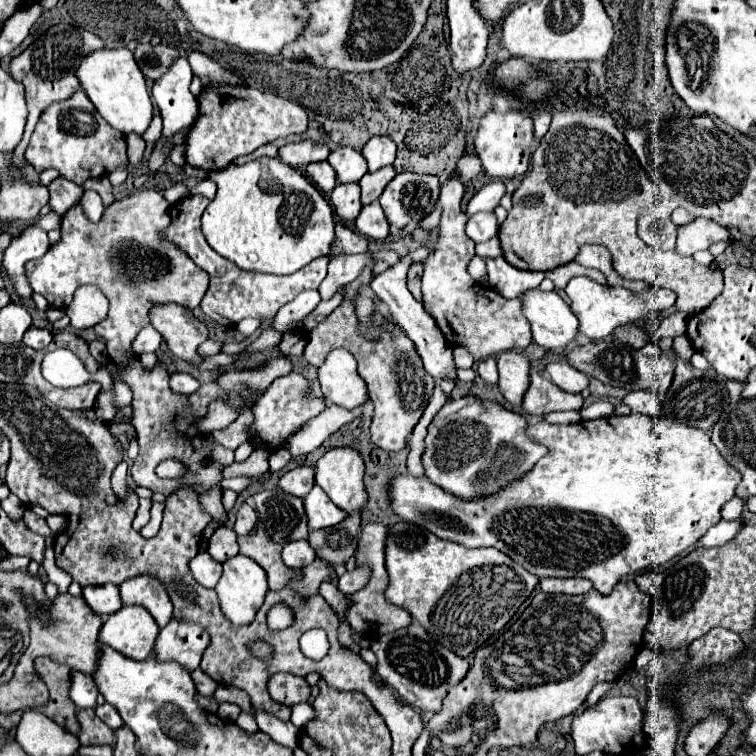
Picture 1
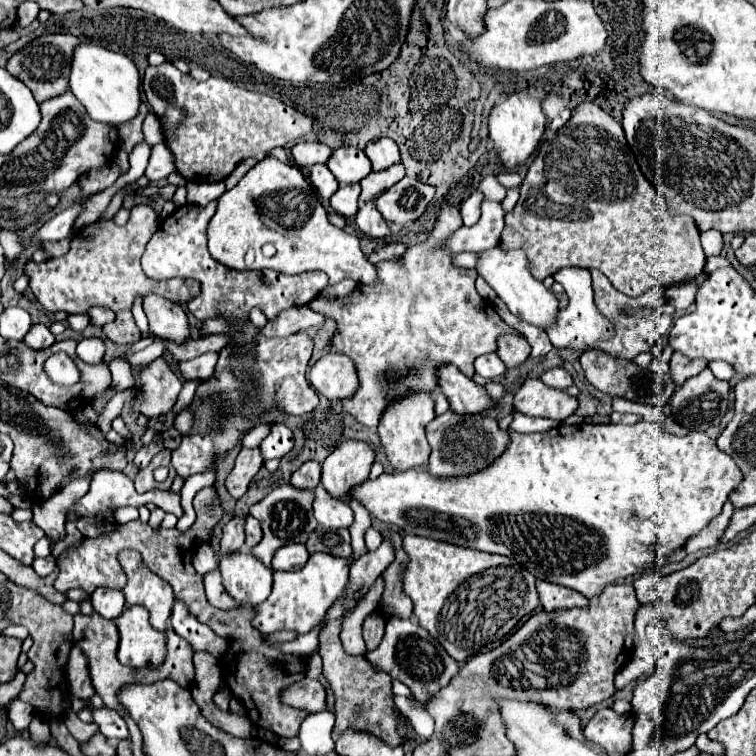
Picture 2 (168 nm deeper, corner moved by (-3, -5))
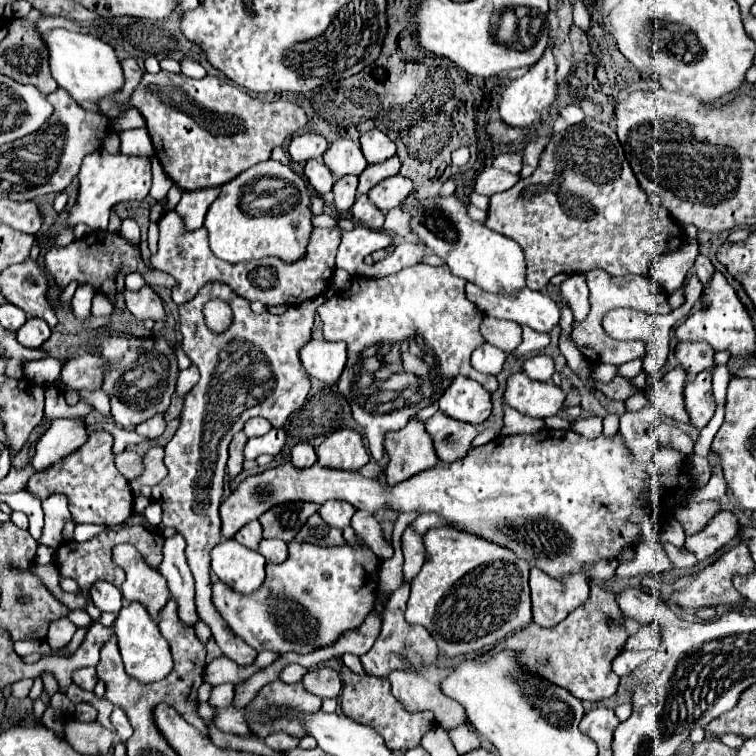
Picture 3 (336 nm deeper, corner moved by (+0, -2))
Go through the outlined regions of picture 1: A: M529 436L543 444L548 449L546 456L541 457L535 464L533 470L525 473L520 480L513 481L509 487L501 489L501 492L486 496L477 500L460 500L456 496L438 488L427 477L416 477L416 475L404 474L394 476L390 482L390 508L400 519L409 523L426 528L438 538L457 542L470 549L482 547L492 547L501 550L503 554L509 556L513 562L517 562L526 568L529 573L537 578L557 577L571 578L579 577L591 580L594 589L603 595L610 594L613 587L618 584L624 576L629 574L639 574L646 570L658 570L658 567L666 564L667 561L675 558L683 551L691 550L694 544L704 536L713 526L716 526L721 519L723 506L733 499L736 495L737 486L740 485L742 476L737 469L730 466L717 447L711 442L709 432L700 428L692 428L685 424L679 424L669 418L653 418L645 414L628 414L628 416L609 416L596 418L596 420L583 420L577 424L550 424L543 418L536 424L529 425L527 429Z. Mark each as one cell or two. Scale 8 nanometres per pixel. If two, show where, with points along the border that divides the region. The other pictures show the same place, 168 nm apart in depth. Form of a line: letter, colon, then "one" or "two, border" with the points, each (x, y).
A: one

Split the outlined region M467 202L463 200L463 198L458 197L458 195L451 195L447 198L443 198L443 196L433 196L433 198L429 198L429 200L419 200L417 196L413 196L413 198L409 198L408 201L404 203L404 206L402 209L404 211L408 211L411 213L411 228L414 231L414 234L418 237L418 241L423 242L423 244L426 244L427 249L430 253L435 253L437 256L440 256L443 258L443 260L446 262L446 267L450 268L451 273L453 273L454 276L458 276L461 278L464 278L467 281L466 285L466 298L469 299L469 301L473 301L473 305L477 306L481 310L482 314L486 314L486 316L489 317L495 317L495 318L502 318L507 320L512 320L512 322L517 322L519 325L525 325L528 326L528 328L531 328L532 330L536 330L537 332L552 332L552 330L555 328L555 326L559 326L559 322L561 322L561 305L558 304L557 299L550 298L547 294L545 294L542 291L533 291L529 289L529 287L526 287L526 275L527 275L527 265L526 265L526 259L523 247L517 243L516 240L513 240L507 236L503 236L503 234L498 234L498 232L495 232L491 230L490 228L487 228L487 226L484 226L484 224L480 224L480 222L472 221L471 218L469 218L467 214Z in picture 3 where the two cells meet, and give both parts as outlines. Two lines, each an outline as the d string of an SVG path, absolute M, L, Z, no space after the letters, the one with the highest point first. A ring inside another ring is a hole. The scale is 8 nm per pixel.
M451 195L447 198L443 196L433 196L429 200L419 200L417 196L409 198L404 203L402 209L411 213L411 228L418 237L418 241L426 244L430 253L435 253L443 258L446 267L450 268L454 276L464 278L467 283L476 284L486 292L495 294L514 295L526 288L527 265L523 247L503 234L498 234L480 224L472 221L467 214L467 202L458 195Z
M476 284L466 285L466 298L473 301L473 305L481 310L482 314L489 317L502 318L517 322L519 325L528 326L537 332L552 332L555 326L561 322L561 305L557 299L550 298L542 291L533 291L526 287L518 294L505 295L486 292Z

